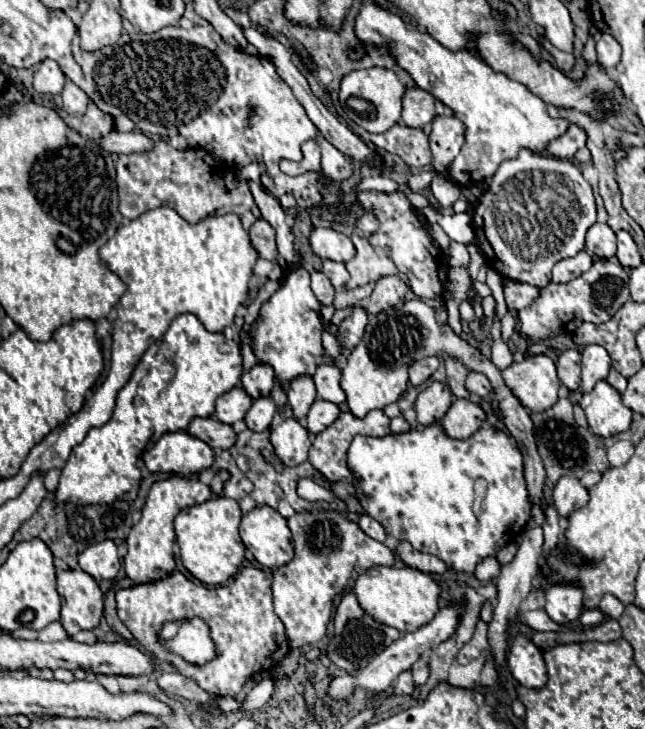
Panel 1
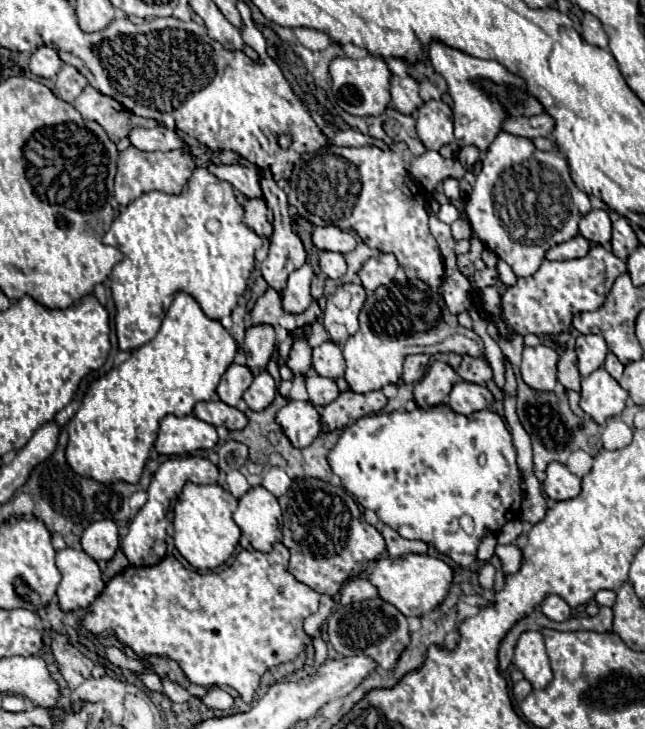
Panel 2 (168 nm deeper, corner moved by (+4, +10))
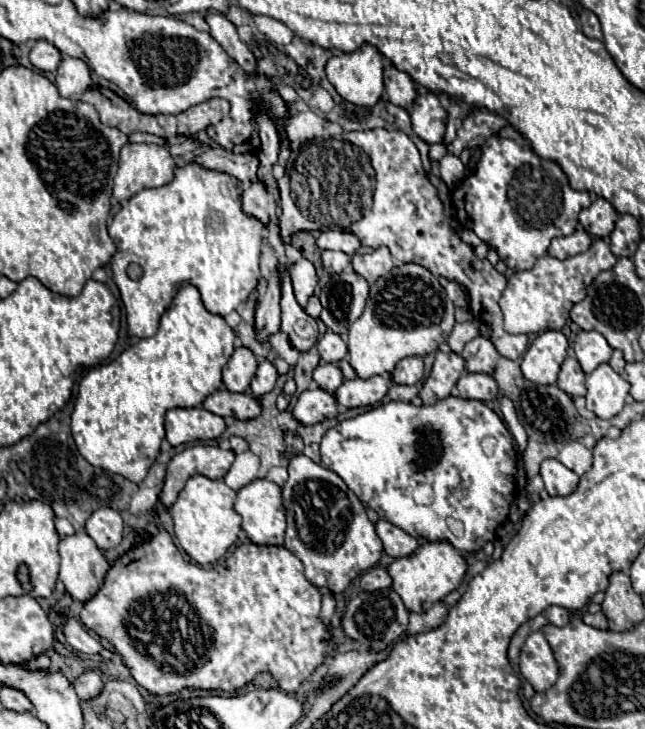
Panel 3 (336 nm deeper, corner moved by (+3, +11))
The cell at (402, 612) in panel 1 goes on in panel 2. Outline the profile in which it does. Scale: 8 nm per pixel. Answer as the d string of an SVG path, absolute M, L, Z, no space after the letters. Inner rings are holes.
M406 554L400 558L380 558L368 580L378 588L380 598L392 602L404 616L424 616L432 612L448 594L454 570L430 554Z

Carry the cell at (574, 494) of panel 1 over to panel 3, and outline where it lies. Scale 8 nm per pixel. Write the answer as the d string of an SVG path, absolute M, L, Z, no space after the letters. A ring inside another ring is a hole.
M545 459L541 463L541 477L549 495L571 495L579 485L579 475L557 459Z

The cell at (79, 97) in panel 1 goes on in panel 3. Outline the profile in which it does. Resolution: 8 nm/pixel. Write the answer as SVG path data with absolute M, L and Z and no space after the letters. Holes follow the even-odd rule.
M63 55L63 61L57 69L55 87L67 99L77 99L85 89L91 87L91 71L89 65L81 59L73 59Z

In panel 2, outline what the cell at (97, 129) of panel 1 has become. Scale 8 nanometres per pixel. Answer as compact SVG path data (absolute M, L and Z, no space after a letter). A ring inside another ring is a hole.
M86 86L82 94L74 100L74 108L88 120L100 122L100 126L106 130L106 134L112 138L112 142L118 142L120 138L128 136L132 128L144 126L154 128L160 123L155 119L146 119L132 114L126 110L120 102L114 98L100 94L96 88Z

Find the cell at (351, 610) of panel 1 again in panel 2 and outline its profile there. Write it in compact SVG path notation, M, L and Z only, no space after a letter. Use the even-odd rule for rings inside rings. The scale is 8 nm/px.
M354 578L342 590L342 606L352 604L352 602L360 602L360 600L368 600L368 598L376 598L376 596L378 596L378 590L370 580Z

